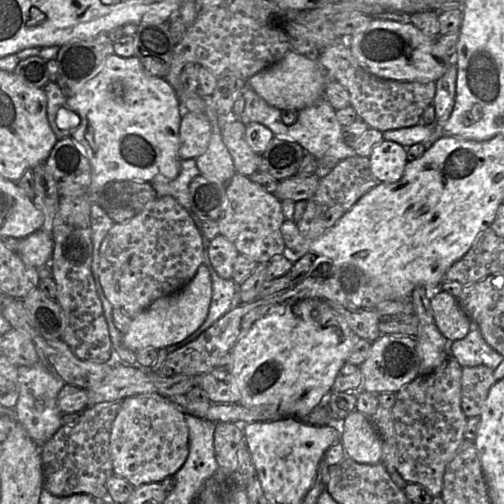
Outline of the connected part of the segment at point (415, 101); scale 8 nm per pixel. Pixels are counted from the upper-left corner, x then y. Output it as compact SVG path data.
M346 39L322 49L318 53L317 62L327 71L330 80L343 85L349 93L352 106L359 119L369 128L381 132L412 127L420 123L424 110L433 102L435 82L408 82L388 80L368 72L353 56Z

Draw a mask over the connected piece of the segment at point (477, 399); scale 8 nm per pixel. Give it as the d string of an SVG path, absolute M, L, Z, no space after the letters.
M488 366L462 368L461 408L467 418L481 414L489 390L495 382L494 369Z

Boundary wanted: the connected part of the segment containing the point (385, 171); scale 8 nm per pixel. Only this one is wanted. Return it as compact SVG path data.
M388 140L374 146L369 158L373 175L382 183L400 180L407 165L407 148Z

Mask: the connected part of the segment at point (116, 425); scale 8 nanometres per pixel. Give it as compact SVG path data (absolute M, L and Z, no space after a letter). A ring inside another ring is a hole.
M159 393L127 397L113 422L109 447L114 475L123 477L133 487L161 482L175 475L187 459L189 437L185 412Z

